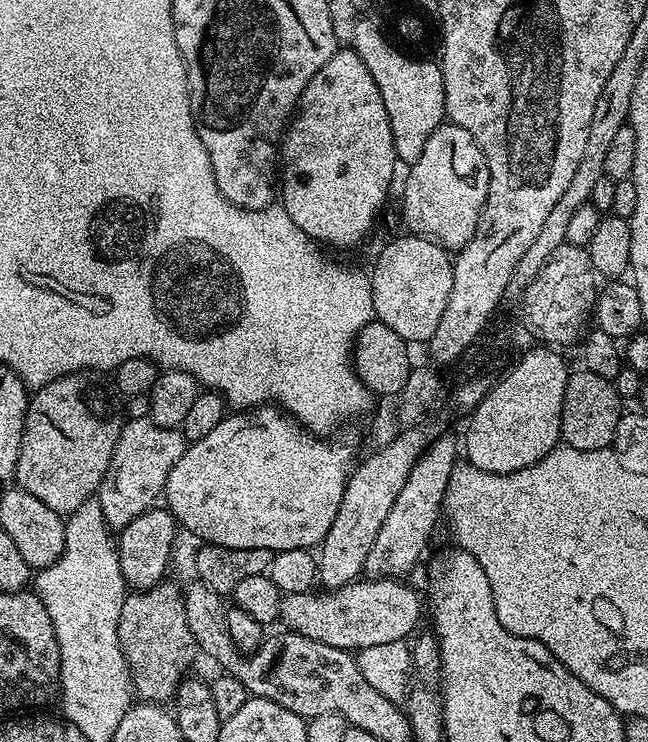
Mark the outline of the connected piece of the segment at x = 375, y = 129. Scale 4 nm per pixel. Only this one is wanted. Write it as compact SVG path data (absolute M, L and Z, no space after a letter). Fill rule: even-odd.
M341 47L332 55L330 62L326 62L326 66L322 66L322 70L318 70L318 74L310 78L306 90L300 95L298 111L291 123L287 125L282 137L282 206L286 214L290 214L294 226L301 228L304 235L310 237L313 242L325 240L328 244L350 244L371 230L372 223L376 220L376 211L379 210L380 203L383 202L384 195L387 194L388 187L392 184L392 171L395 170L396 164L398 165L398 157L392 137L392 127L388 121L380 88L374 82L370 70L366 70L366 62L362 62L360 55L351 47Z

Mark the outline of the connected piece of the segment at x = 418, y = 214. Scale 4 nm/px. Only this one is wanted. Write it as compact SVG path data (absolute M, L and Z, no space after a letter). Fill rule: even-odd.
M451 122L441 123L434 134L430 134L422 154L407 171L408 181L404 184L404 224L408 228L405 229L449 250L465 248L468 239L476 233L480 212L488 197L488 163L470 130Z

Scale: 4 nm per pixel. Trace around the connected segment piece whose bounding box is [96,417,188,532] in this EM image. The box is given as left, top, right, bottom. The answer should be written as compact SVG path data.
M151 417L125 421L96 495L109 528L118 532L155 505L163 493L170 470L181 458L187 445L179 429L160 427Z

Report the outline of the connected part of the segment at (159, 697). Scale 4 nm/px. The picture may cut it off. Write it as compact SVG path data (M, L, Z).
M168 583L129 591L118 618L118 642L128 663L128 672L132 675L133 693L149 704L171 701L186 678L187 672L184 671L198 656L194 634L190 634L190 626L186 626L181 585Z

